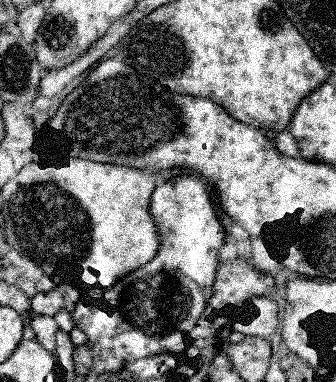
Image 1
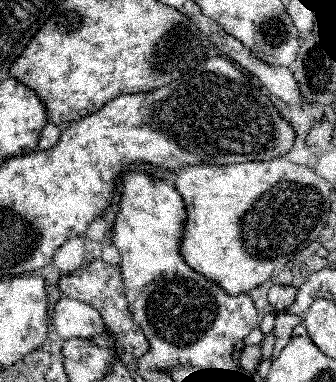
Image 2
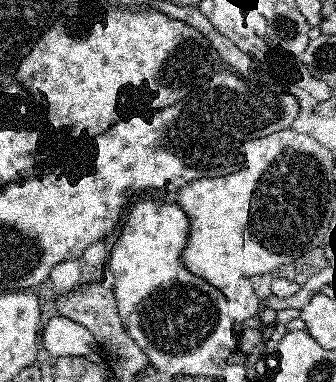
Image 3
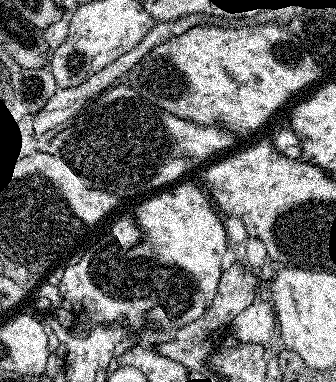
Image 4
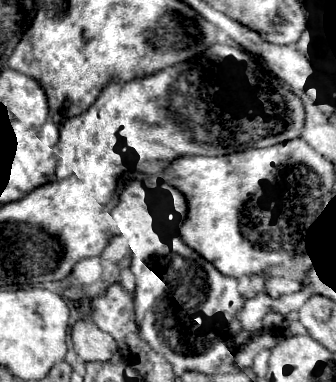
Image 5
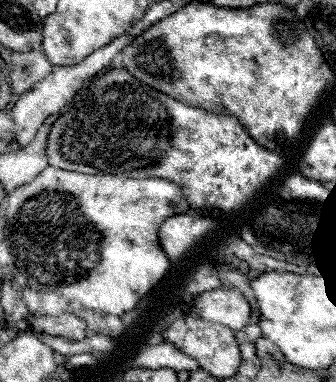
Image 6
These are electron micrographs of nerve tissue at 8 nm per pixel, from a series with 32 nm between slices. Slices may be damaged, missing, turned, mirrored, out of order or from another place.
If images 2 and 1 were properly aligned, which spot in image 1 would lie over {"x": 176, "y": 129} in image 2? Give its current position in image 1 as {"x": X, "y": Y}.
{"x": 149, "y": 134}

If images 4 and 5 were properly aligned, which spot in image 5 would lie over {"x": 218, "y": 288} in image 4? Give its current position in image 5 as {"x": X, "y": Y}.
{"x": 133, "y": 306}

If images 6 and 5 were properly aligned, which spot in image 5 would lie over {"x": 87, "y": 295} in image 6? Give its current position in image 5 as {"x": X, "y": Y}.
{"x": 258, "y": 262}

